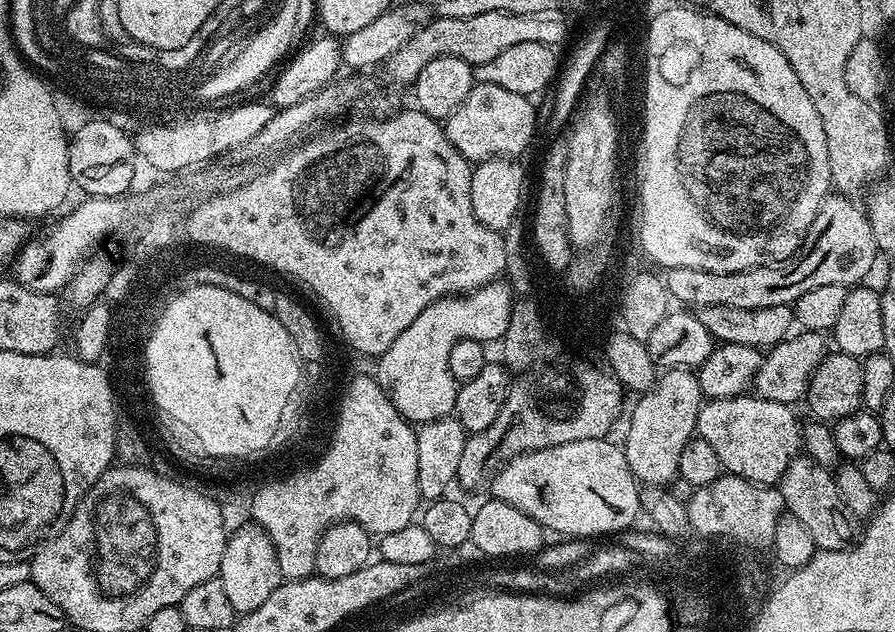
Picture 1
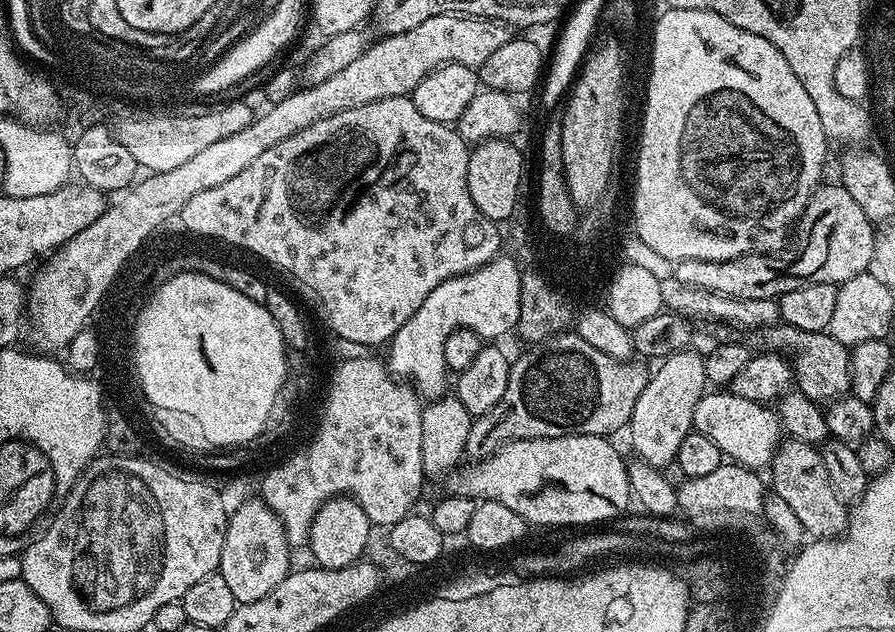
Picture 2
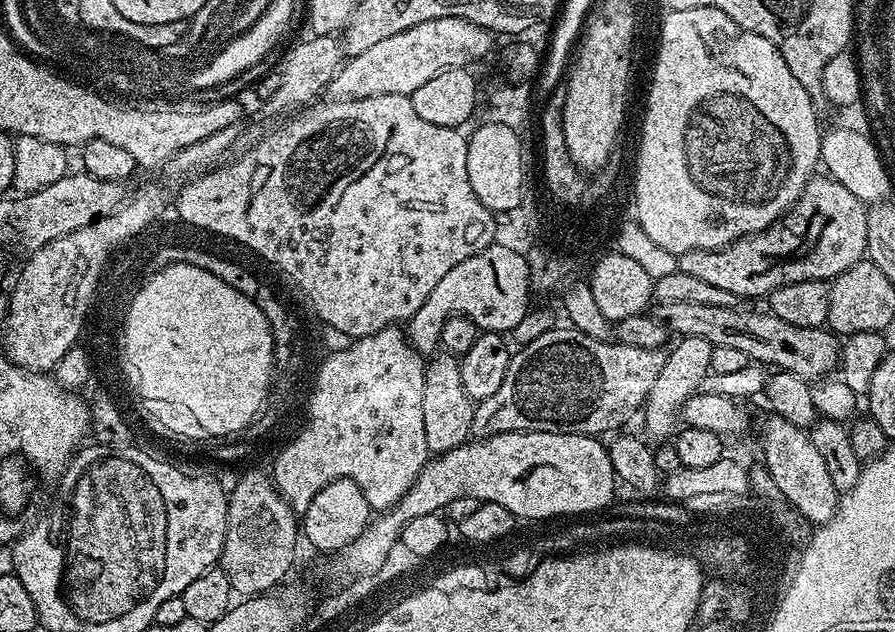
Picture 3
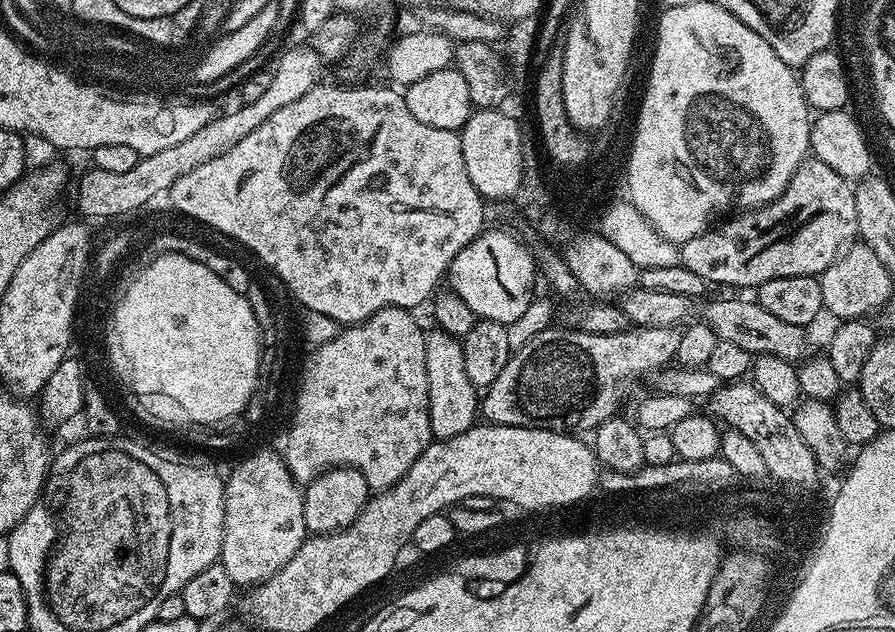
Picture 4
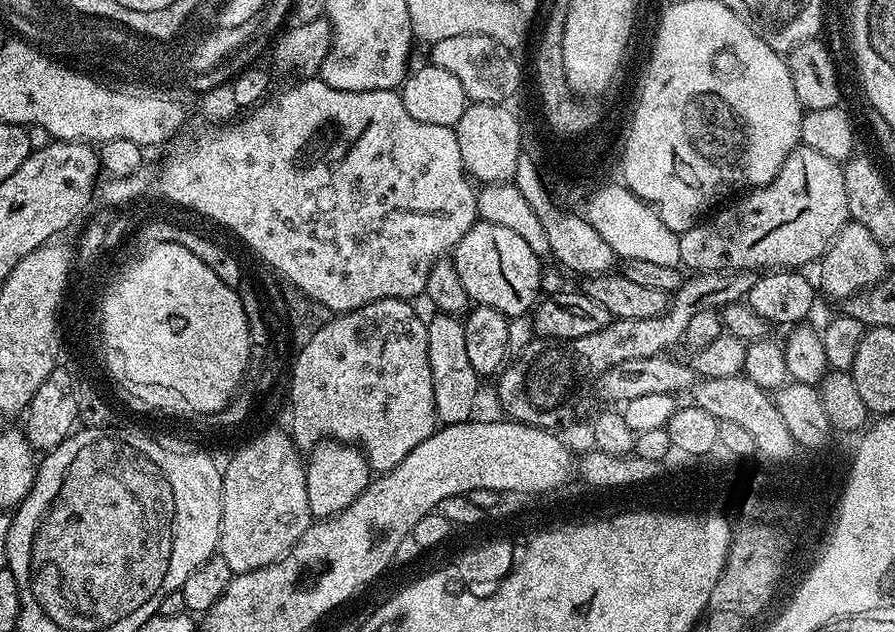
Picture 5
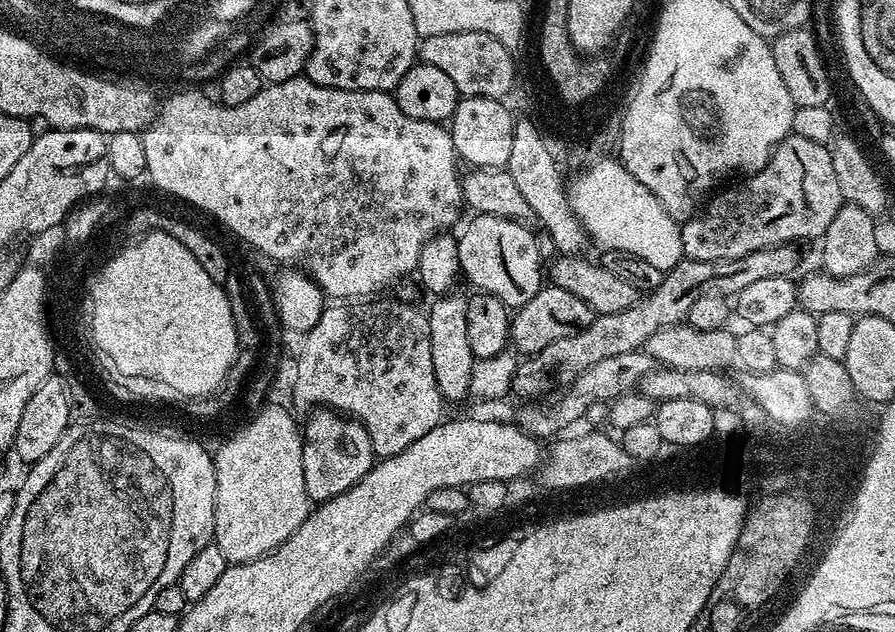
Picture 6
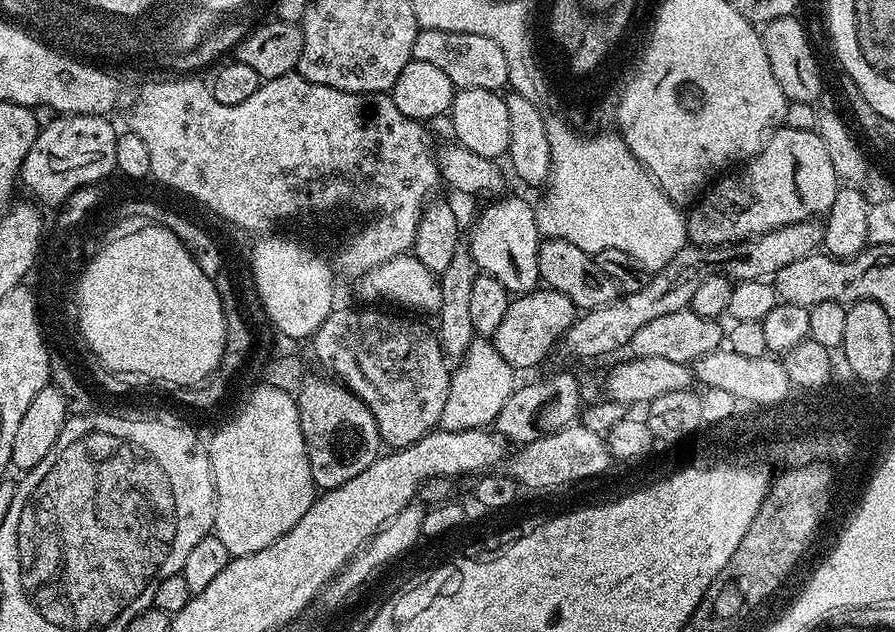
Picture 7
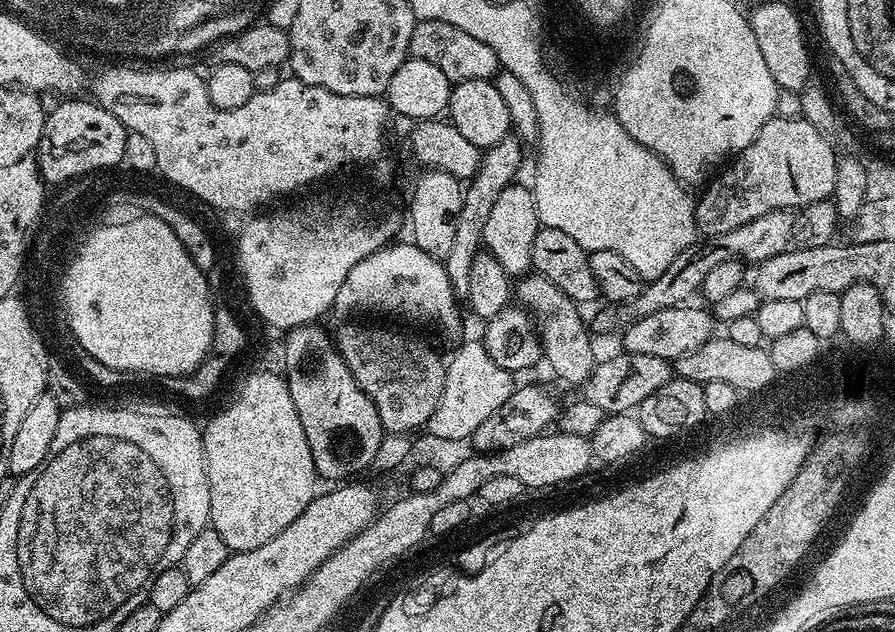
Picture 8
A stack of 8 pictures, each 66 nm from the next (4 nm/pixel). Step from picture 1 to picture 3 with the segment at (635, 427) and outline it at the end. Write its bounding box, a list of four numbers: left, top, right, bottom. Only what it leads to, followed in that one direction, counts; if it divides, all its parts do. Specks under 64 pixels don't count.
[642,336,713,438]

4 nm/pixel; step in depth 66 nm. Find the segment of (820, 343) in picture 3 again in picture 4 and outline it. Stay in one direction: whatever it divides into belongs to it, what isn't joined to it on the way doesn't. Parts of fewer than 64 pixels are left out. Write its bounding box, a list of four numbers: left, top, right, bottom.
[622,286,809,362]

